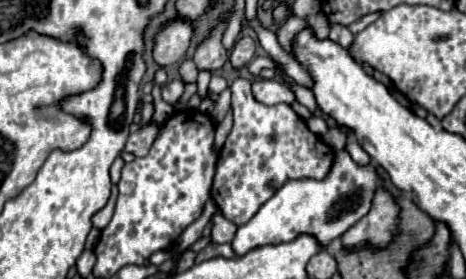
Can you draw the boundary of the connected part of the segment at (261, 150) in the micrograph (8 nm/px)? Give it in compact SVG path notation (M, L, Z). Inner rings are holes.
M242 77L230 85L234 127L220 151L212 183L212 199L222 215L238 227L248 223L288 179L324 179L334 159L332 149L308 131L290 105L278 103L268 107L258 103L250 87L252 83Z

